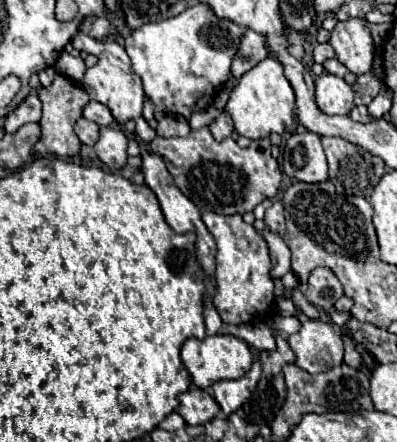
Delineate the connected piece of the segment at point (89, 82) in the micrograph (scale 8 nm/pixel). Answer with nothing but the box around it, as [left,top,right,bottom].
[72,32,145,123]

